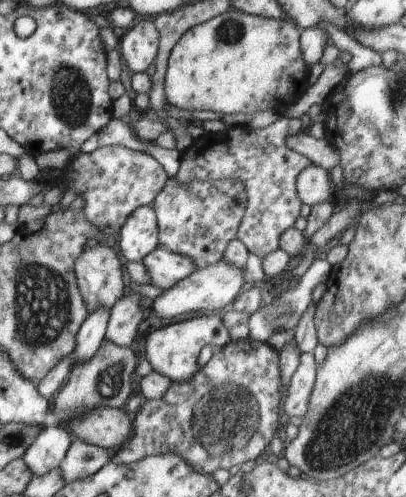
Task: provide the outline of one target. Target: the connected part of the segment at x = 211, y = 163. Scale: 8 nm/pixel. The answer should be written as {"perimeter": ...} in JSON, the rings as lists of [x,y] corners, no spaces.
{"perimeter":[[[280,118],[266,128],[254,129],[240,125],[222,133],[206,133],[186,148],[180,157],[180,168],[176,178],[183,184],[193,181],[239,180],[245,186],[247,204],[236,238],[248,251],[263,258],[279,248],[281,234],[294,226],[299,218],[301,199],[297,194],[297,177],[312,162],[285,146],[290,134],[303,131],[298,118]]]}

